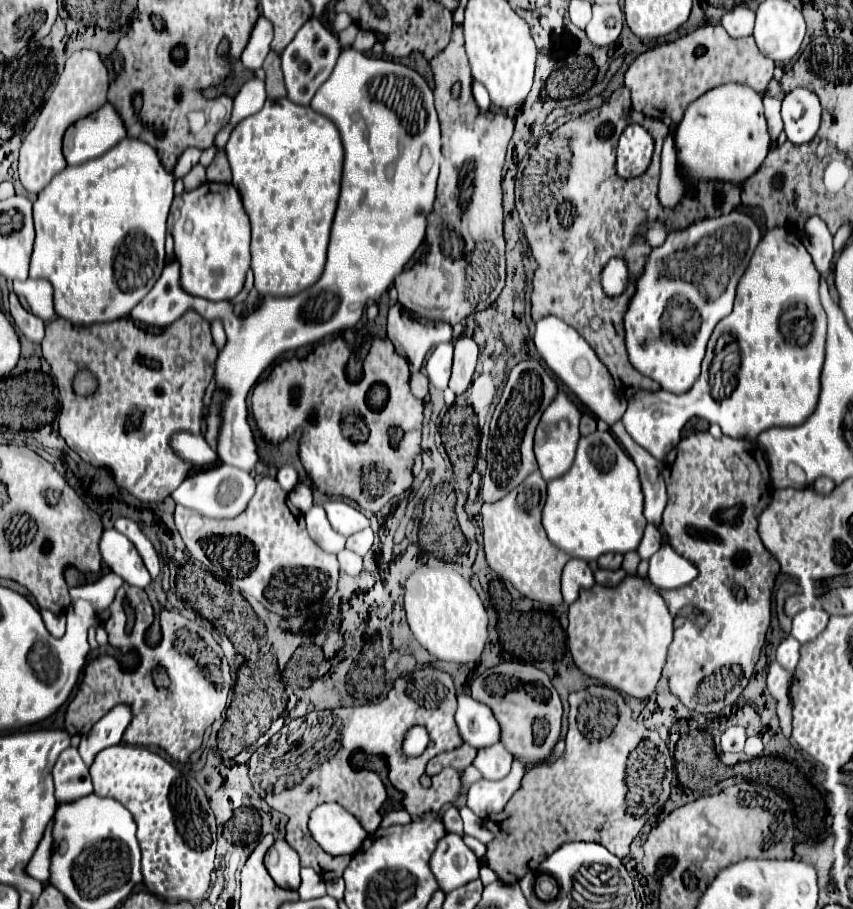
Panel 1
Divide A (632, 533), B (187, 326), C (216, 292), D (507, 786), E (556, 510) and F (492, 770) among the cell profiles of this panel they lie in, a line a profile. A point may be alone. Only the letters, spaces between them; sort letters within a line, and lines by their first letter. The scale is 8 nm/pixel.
A E
B
C
D
F

